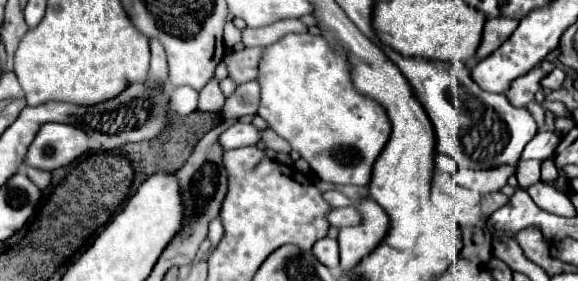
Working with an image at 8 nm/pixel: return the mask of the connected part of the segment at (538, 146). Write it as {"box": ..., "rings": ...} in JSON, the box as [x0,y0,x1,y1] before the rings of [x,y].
{"box":[521,132,559,160],"rings":[[[537,132],[529,142],[527,146],[523,148],[523,154],[521,158],[527,160],[527,158],[535,158],[535,160],[547,160],[553,156],[555,152],[555,146],[559,144],[559,136],[555,132]]]}

